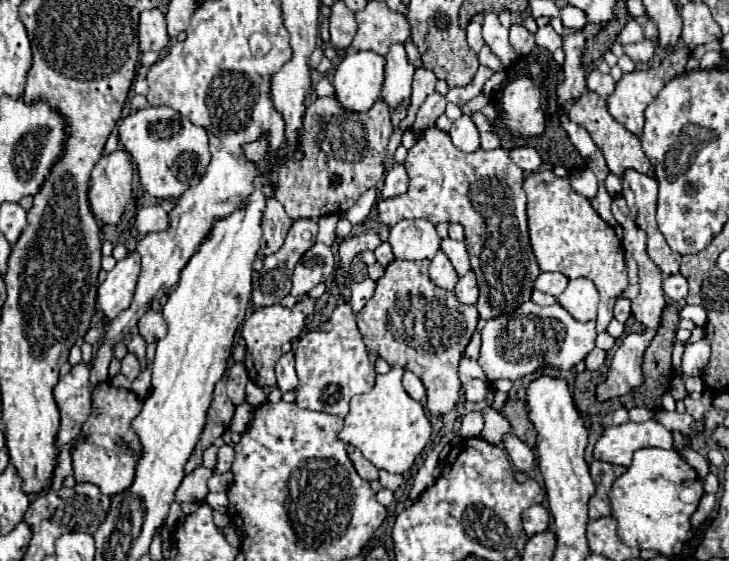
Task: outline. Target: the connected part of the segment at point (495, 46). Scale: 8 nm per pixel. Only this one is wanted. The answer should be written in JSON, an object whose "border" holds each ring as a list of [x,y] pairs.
{"border":[[[485,13],[483,39],[489,45],[491,53],[501,59],[503,67],[511,67],[517,61],[517,53],[513,51],[513,47],[509,43],[509,31],[505,27],[501,27],[495,13]]]}

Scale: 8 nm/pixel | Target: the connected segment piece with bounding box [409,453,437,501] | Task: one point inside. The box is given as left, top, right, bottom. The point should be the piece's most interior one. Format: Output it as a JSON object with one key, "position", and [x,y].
{"position":[424,478]}

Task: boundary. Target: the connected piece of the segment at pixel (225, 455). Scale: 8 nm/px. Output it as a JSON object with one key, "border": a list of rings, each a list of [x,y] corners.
{"border":[[[223,445],[219,447],[219,453],[217,453],[217,465],[213,469],[213,473],[225,473],[231,469],[231,463],[233,463],[233,447],[229,445]]]}

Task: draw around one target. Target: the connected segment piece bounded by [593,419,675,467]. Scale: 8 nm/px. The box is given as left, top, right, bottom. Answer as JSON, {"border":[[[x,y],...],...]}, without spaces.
{"border":[[[649,419],[643,423],[627,421],[623,425],[613,425],[603,431],[595,443],[595,459],[629,467],[633,453],[645,447],[675,449],[673,431],[663,427],[659,421]]]}

